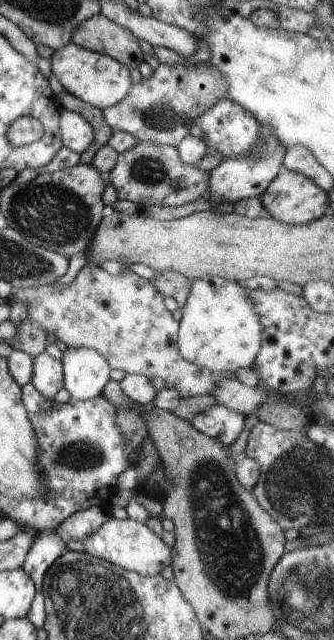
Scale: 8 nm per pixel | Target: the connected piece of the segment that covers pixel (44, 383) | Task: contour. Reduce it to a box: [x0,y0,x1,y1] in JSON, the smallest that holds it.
[31,352,63,398]

